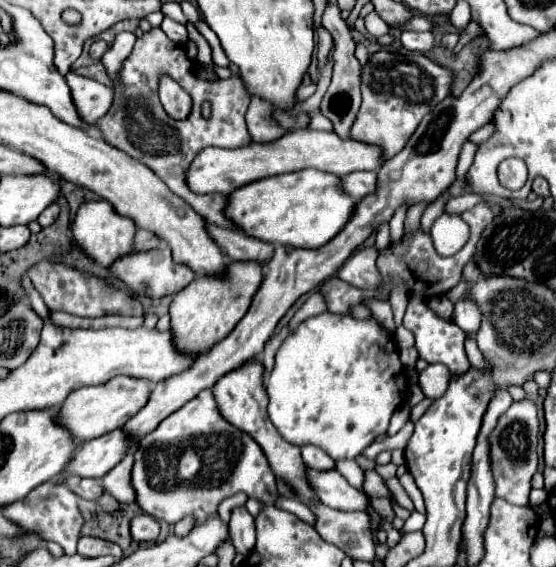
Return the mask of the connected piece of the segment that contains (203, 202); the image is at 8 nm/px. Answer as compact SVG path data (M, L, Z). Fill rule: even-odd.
M151 27L151 31L143 33L135 41L135 47L127 61L123 63L121 81L115 85L115 105L107 117L99 119L103 125L103 137L123 153L147 165L175 195L183 197L207 223L227 227L223 221L223 201L225 195L195 195L187 189L183 181L183 173L187 171L189 161L203 147L243 147L251 143L251 137L245 127L245 111L249 107L245 89L239 77L229 77L223 81L207 81L195 73L195 63L189 59L182 45L173 43L159 27ZM161 73L169 73L193 99L193 111L187 119L175 121L171 119L157 97L157 79ZM241 101L245 101L245 109L241 109ZM203 103L211 103L211 115L205 119L201 115Z

